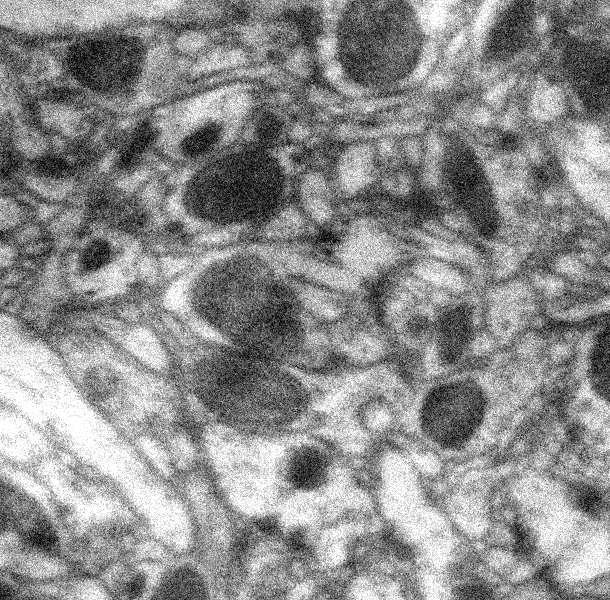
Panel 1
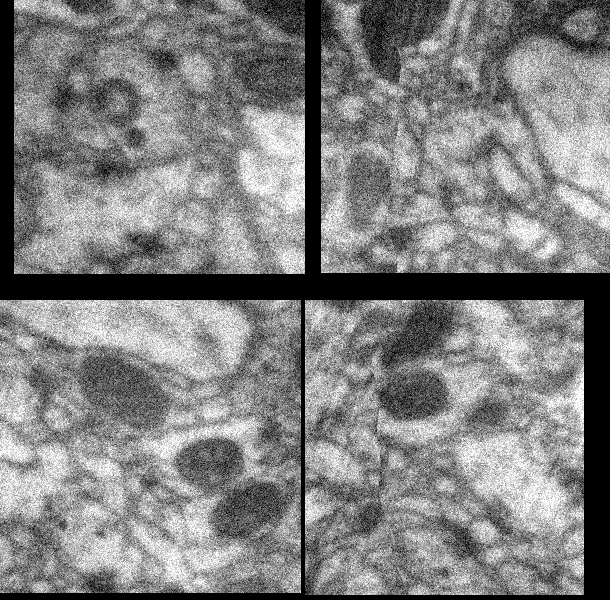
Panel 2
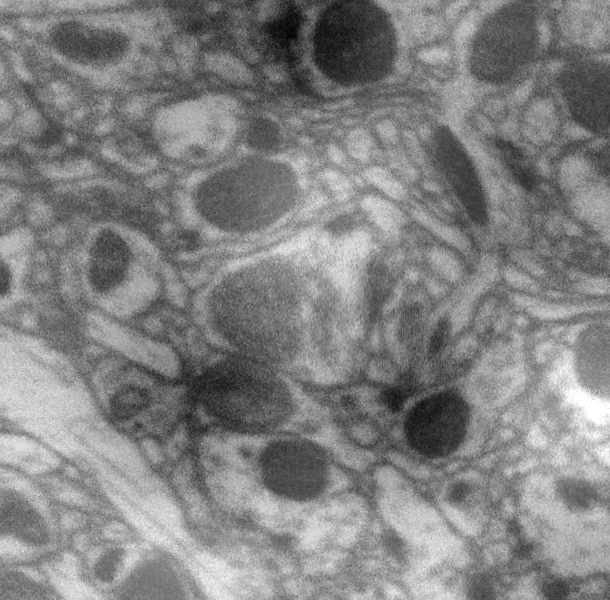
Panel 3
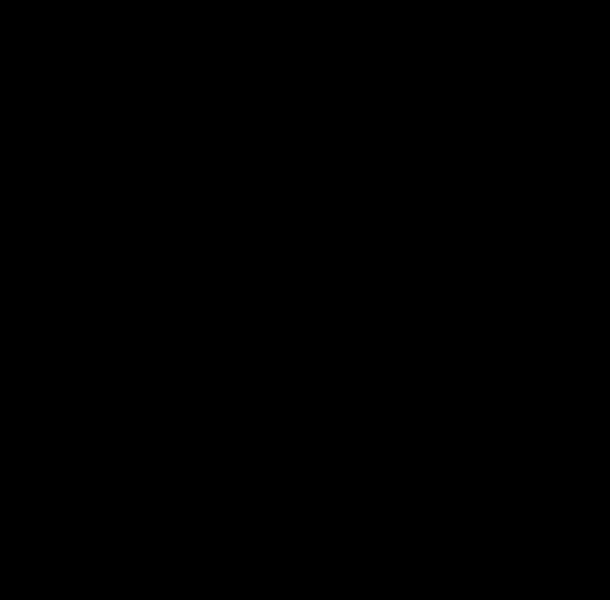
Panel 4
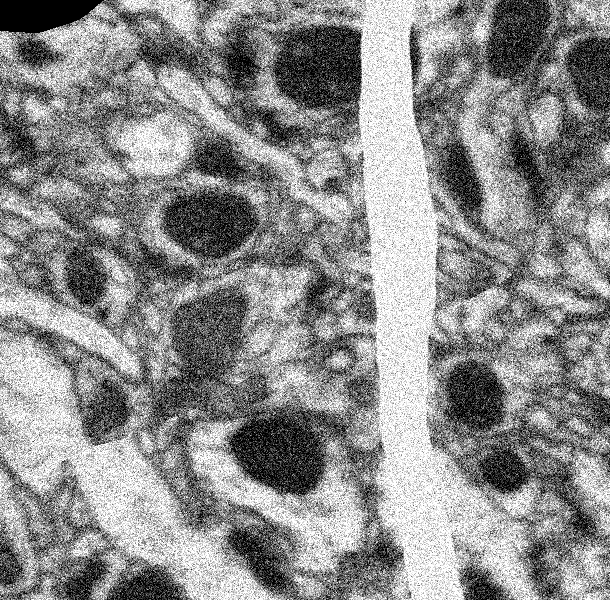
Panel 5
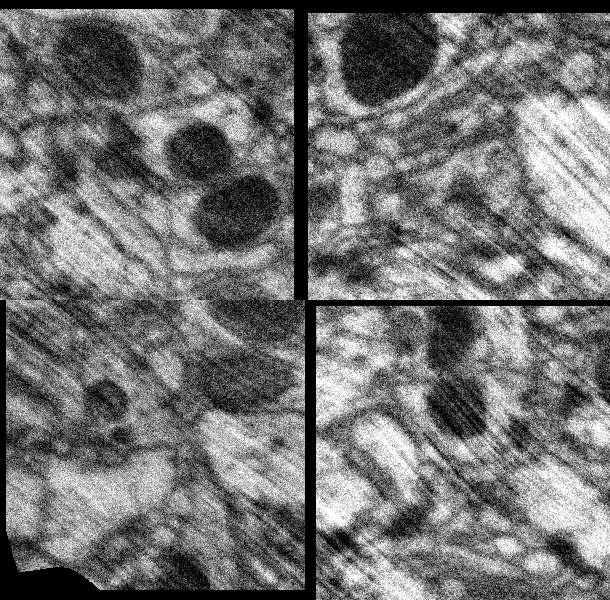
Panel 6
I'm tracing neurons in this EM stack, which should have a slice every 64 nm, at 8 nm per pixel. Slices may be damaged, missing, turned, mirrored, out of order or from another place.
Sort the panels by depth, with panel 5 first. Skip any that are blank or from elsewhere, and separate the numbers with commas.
5, 3, 1, 6, 2

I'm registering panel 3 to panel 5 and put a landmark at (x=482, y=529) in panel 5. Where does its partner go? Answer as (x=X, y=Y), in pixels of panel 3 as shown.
(x=435, y=546)

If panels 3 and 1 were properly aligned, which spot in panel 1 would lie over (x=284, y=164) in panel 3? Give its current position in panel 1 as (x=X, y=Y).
(x=274, y=163)

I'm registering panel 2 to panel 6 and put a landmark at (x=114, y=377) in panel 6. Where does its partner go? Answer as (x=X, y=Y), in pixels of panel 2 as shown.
(x=125, y=74)

